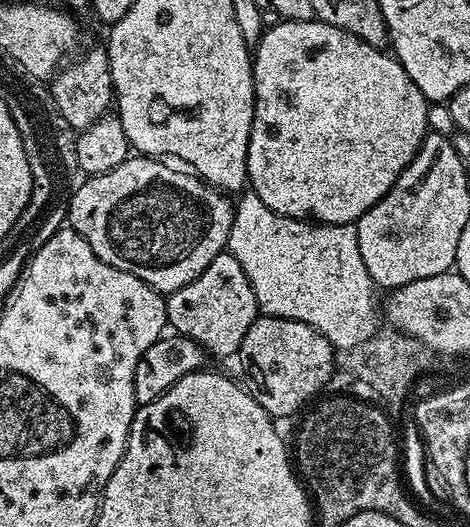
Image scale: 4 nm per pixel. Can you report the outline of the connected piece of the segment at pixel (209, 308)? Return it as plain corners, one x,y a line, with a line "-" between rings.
228,250
220,252
187,286
168,293
165,302
167,324
178,336
186,336
204,348
210,357
236,357
241,350
241,343
247,330
257,319
257,303
251,290
251,282
247,274
243,274
243,266
239,266
239,258
235,258

